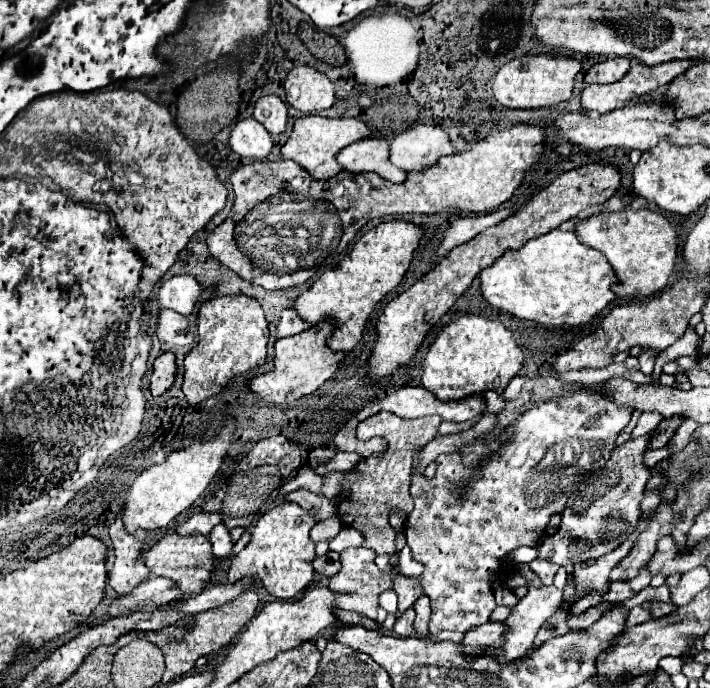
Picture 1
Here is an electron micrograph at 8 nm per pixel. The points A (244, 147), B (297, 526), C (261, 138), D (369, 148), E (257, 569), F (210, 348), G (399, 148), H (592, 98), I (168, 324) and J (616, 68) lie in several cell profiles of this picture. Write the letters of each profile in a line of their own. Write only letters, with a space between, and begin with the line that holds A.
A C
B E
D
F
G
H
I
J

